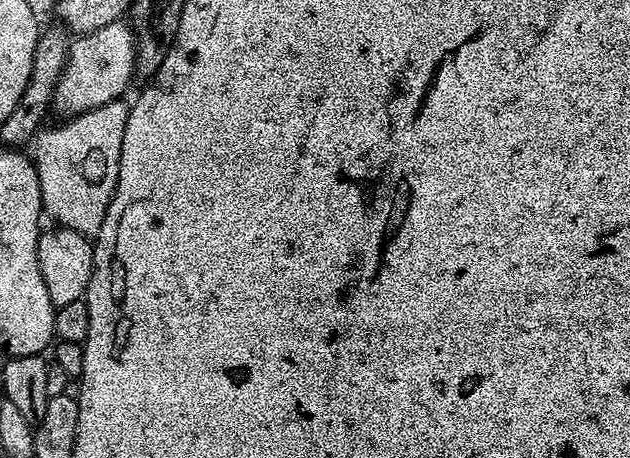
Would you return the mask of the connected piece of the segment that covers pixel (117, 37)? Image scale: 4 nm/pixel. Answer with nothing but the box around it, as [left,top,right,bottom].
[53,21,137,117]

